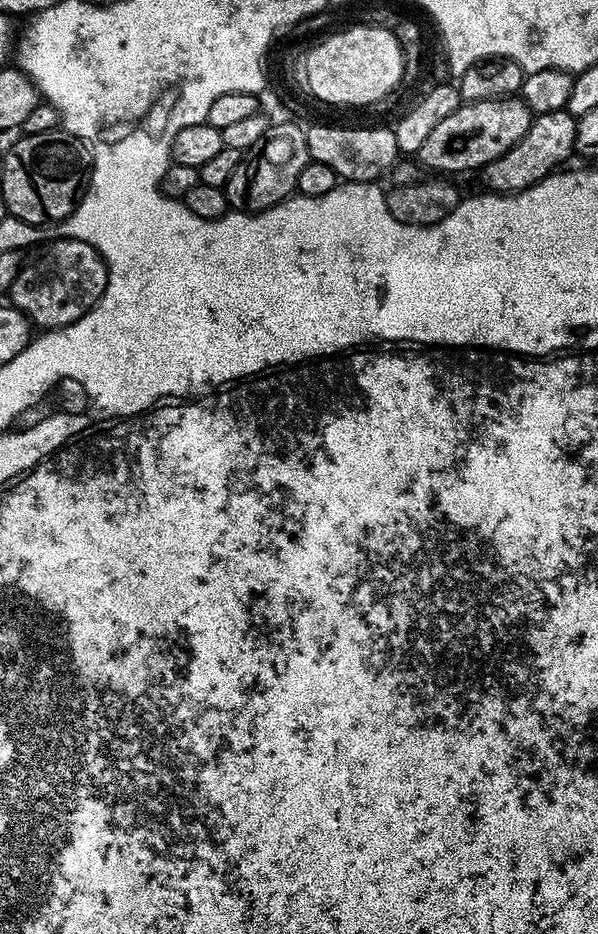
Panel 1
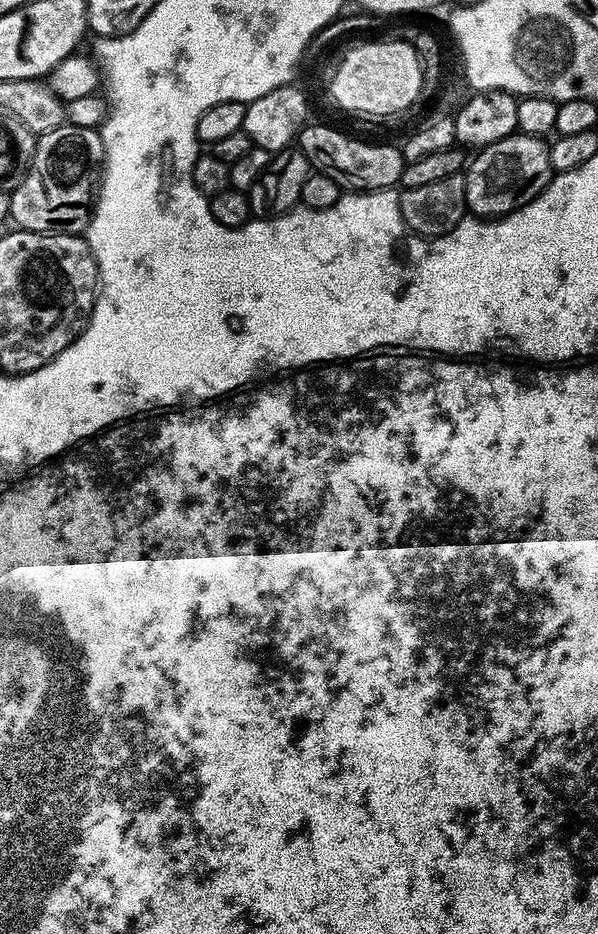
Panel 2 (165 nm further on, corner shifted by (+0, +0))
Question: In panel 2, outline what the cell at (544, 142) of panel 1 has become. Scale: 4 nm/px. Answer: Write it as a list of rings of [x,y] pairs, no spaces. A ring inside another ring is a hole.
[[[517,130],[512,135],[479,149],[473,155],[476,156],[473,160],[471,157],[470,163],[463,173],[468,212],[476,218],[499,218],[508,215],[509,212],[517,212],[519,208],[526,206],[534,198],[538,198],[554,175],[548,145],[547,139],[528,136],[525,132]]]

